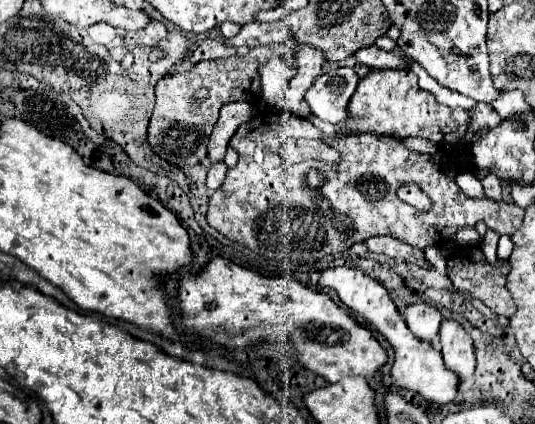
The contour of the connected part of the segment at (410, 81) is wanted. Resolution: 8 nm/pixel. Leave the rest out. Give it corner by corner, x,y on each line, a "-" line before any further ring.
372,70
368,72
360,80
354,92
354,98
350,100
348,110
352,112
352,120
346,120
344,124
338,124
338,126
320,120
313,114
310,114
307,119
330,138
336,138
336,130
348,128
360,134
372,132
372,134
396,136
396,138
418,136
418,138
432,140
436,144
442,144
442,142
454,144
456,140
466,136
468,124
470,124
470,116
466,110
438,104
430,92
418,86
418,78
410,70

